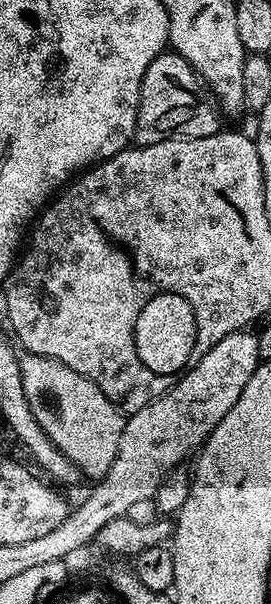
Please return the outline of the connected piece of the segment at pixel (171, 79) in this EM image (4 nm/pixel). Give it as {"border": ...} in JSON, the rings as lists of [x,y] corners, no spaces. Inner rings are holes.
{"border":[[[164,51],[149,63],[149,71],[145,71],[145,79],[141,79],[141,99],[137,111],[134,140],[141,145],[152,145],[168,141],[170,137],[204,137],[220,132],[219,117],[221,110],[213,100],[208,88],[199,80],[199,74],[180,53]]]}

